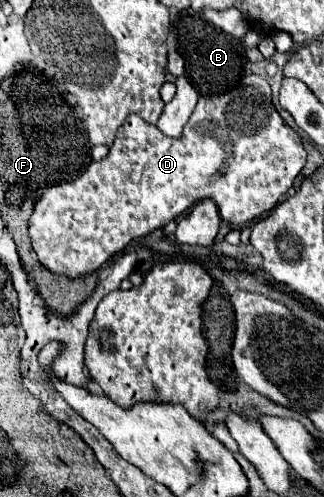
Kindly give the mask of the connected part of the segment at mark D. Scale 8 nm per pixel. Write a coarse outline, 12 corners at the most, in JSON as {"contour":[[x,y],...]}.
{"contour":[[250,73],[180,137],[128,115],[28,223],[50,273],[96,271],[200,199],[276,207],[302,139]]}

